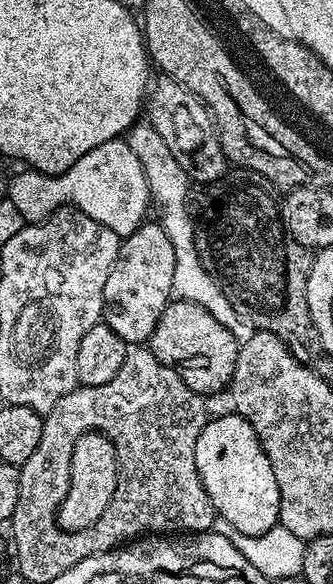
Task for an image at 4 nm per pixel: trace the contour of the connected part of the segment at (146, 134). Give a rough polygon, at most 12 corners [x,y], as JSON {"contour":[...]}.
{"contour":[[150,124],[123,138],[173,245],[172,293],[236,314],[201,265],[191,181]]}

